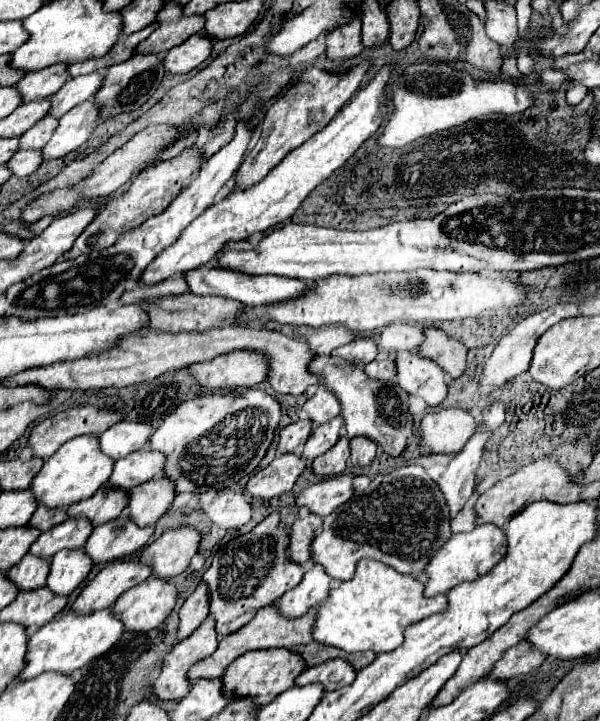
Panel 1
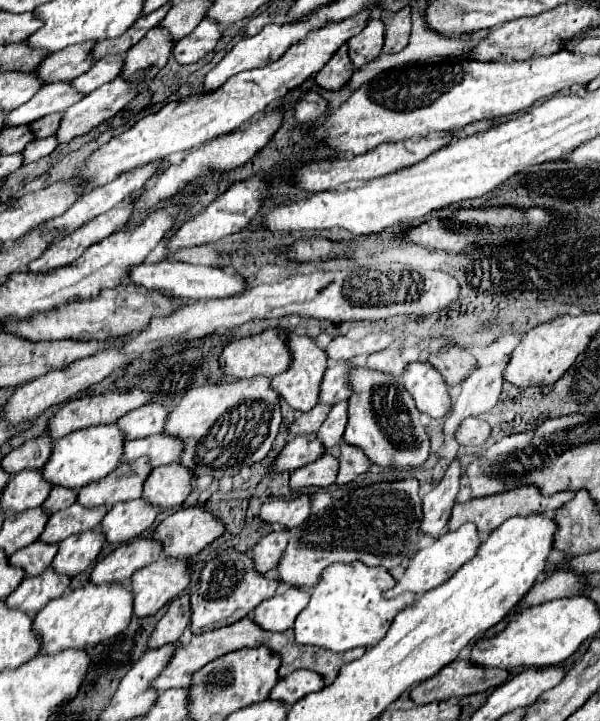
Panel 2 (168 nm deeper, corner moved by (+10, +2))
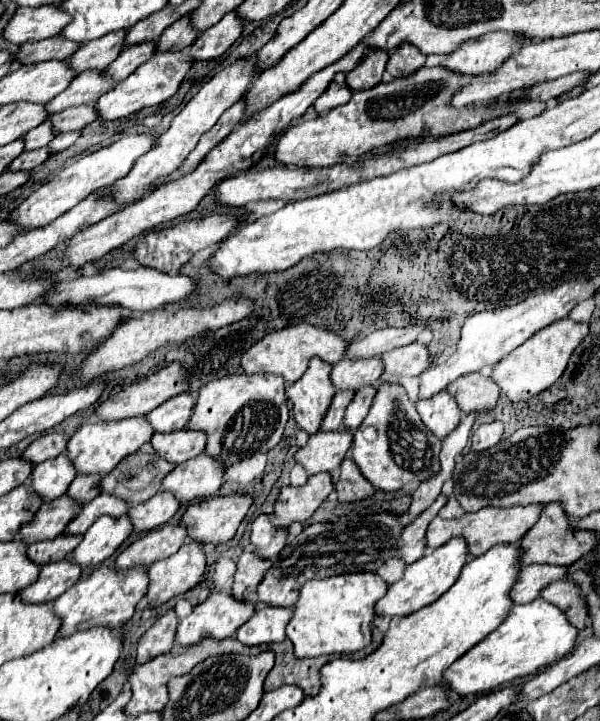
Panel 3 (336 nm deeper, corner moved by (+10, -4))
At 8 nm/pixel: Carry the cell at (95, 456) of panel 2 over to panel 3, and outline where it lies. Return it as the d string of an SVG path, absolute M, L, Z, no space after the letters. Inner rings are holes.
M129 417L123 421L93 421L83 425L67 445L69 459L73 461L77 473L89 475L89 473L99 473L107 475L109 471L115 469L115 465L129 453L135 453L141 445L149 443L153 437L153 427L149 427L149 421L145 417Z

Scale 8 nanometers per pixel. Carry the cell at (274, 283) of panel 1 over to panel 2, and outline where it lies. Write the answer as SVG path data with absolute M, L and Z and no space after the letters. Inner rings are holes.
M179 261L141 263L141 265L133 267L133 271L129 273L129 279L137 285L143 285L145 289L161 291L167 297L181 297L181 299L191 299L191 301L233 297L237 293L245 293L245 289L249 287L245 277L241 277L239 273L225 273L221 267L191 265L191 263L179 263Z

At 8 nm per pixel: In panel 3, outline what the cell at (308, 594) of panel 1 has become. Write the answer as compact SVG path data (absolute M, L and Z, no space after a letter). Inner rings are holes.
M263 607L253 613L253 617L237 631L237 639L247 645L269 645L285 639L285 627L293 615L293 609L283 607Z

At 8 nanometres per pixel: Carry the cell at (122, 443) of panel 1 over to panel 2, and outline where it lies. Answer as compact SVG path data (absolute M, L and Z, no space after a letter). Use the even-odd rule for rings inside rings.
M149 403L149 405L143 405L143 407L127 413L115 425L119 425L125 441L133 441L133 439L161 433L165 419L167 419L167 413L169 411L165 405Z

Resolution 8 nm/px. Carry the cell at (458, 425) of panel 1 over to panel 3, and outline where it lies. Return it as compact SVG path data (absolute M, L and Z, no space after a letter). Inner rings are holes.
M493 421L493 423L481 425L481 427L473 433L471 449L473 449L473 451L489 449L489 447L493 447L493 445L497 445L497 443L501 441L501 435L503 435L503 423L501 423L501 421Z

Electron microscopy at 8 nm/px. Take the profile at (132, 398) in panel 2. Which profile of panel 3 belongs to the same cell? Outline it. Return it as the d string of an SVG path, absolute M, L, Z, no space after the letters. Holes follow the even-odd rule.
M171 363L171 365L163 367L161 371L153 373L151 377L129 385L121 393L117 393L111 399L107 399L105 403L101 403L97 407L97 415L99 415L101 421L119 421L119 419L127 419L127 417L147 415L149 411L153 411L155 407L159 407L167 399L171 399L171 397L175 397L179 393L185 393L189 389L189 383L183 379L183 375L185 375L185 371L181 371L181 365L179 363Z

